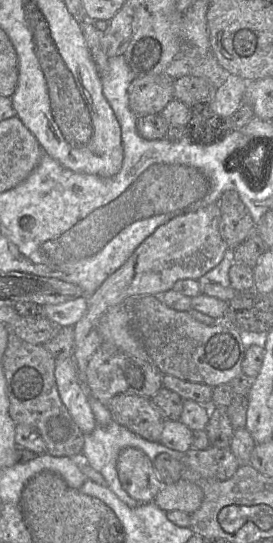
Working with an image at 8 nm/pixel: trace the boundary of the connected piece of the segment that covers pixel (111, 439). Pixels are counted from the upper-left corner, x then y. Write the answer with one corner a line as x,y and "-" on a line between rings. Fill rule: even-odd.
113,421
108,426
97,425
91,433
84,434
84,437
85,442
82,456
84,456
86,463
88,463
92,468
99,472
107,480
107,486
118,496
120,500
122,500
130,507
138,506
139,502
133,499
125,491
118,477
117,459
122,449
126,447
138,448
149,457
152,463
160,454
168,454
174,458
182,459
182,454
179,454
177,451
164,446
160,442
149,441
133,433
132,431
115,421

